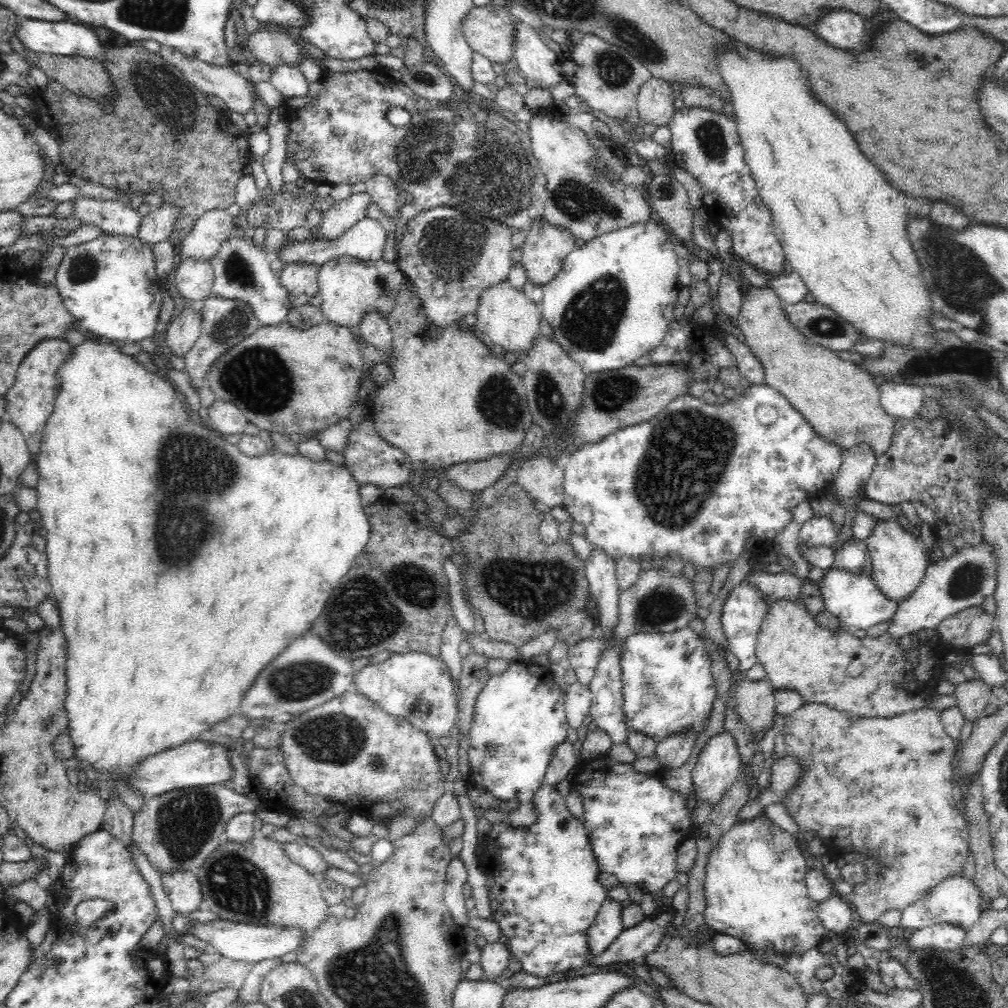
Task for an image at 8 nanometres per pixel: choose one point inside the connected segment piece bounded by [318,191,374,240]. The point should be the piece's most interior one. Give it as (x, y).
(342, 215)

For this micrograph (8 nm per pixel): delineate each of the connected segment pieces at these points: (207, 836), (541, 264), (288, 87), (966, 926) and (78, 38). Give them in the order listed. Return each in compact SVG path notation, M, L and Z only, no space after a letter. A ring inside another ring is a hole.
M230 785L209 787L179 788L162 793L148 800L133 817L133 842L156 868L160 876L176 871L193 871L201 869L206 859L224 842L224 830L233 816L240 812L254 812L263 804L259 798L250 799L240 795Z
M543 218L537 221L520 248L521 265L527 280L543 287L560 272L564 259L576 248L576 237L548 224Z
M280 63L272 69L271 83L282 95L283 105L291 99L310 96L310 83L299 68Z
M967 876L949 878L938 883L932 891L906 908L902 912L900 927L914 932L922 930L922 928L938 926L938 924L950 924L968 932L976 925L984 912L981 907L983 900L983 892L978 888L978 885L968 880Z
M20 19L14 35L25 49L47 55L103 58L102 45L93 30L77 22L50 23L44 20Z

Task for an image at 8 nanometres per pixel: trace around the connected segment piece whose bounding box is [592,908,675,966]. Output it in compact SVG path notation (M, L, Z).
M659 910L660 914L646 917L645 920L633 928L624 930L608 948L606 954L600 954L592 965L606 966L613 963L626 964L633 961L641 961L654 954L660 946L662 938L668 932L668 926L672 924L675 916Z

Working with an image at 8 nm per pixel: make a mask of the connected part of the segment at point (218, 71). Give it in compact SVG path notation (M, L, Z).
M161 46L161 51L158 52L162 55L162 58L172 66L182 71L182 74L186 77L186 80L190 81L190 84L196 86L201 92L206 95L216 95L220 97L226 103L227 107L238 114L246 114L253 110L254 100L256 100L255 88L250 84L240 73L237 73L232 67L220 67L205 62L198 61L198 59L186 59L186 56L182 55L178 49L174 47Z

